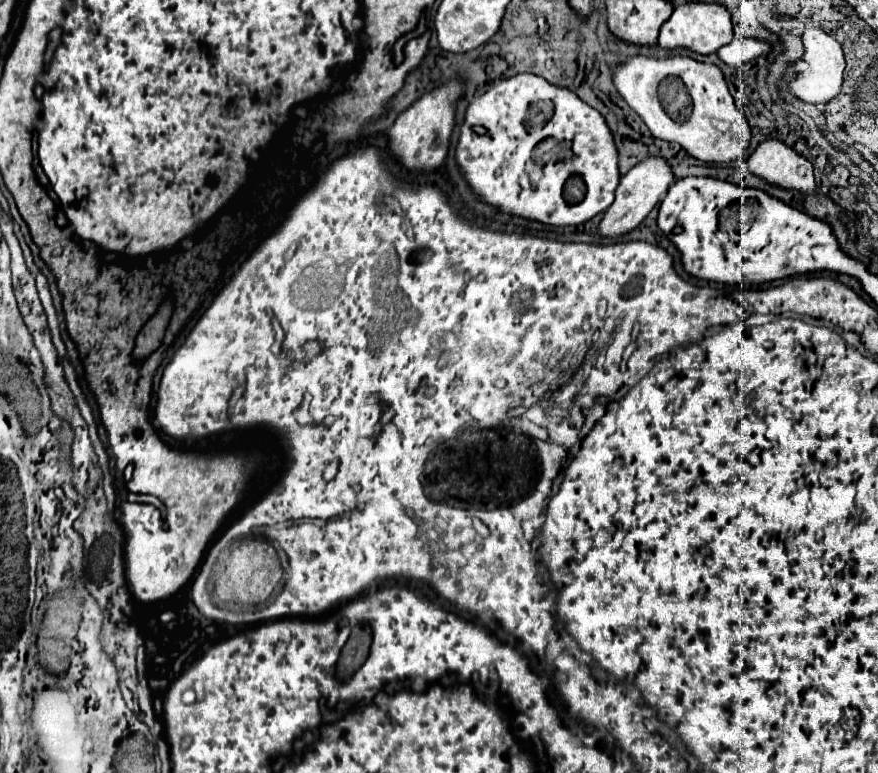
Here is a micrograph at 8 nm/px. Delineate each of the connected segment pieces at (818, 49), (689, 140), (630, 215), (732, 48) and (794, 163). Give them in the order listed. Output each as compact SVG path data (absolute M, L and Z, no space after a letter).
M807 28L803 32L801 40L803 40L803 58L801 60L807 62L807 68L803 72L799 72L795 80L789 82L789 92L803 102L827 104L829 100L833 100L839 94L841 82L843 82L845 58L843 58L841 44L833 36L823 32L821 28Z
M635 56L627 64L613 68L613 82L655 138L677 142L689 156L701 162L729 164L747 156L751 128L737 110L723 72L717 66L707 66L685 56L663 60Z
M647 158L639 162L635 168L629 170L627 176L621 178L615 190L615 200L605 210L605 216L597 226L597 234L603 238L617 238L637 228L645 220L645 216L655 208L655 204L665 198L671 184L673 184L673 174L667 162L663 162L663 158Z
M747 38L747 40L733 40L731 44L723 46L717 56L721 58L721 62L725 62L727 66L741 66L741 64L747 64L751 62L753 58L761 56L761 54L767 54L769 52L769 44L761 42L761 40L753 40L753 38Z
M779 140L761 142L757 150L749 156L747 164L751 174L783 190L793 190L801 194L817 192L811 162Z

